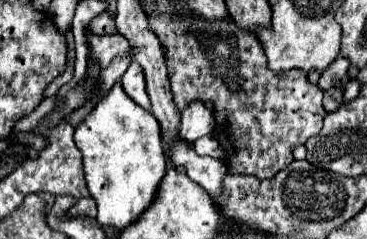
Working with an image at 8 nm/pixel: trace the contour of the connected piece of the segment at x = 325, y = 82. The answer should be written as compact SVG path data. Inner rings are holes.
M338 56L338 58L332 62L332 66L330 66L328 70L324 70L324 74L322 74L320 80L318 80L318 86L320 86L322 90L328 90L330 86L334 86L334 82L342 82L344 76L346 76L346 72L348 72L349 66L350 62L348 62L348 60L344 60L342 56Z

